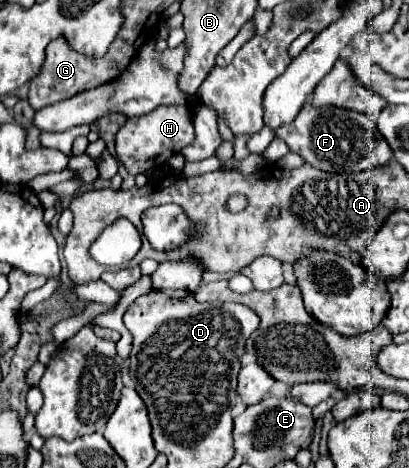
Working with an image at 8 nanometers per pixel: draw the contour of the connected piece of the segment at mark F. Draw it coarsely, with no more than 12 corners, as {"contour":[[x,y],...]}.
{"contour":[[305,104],[277,130],[325,172],[385,166],[373,118]]}

